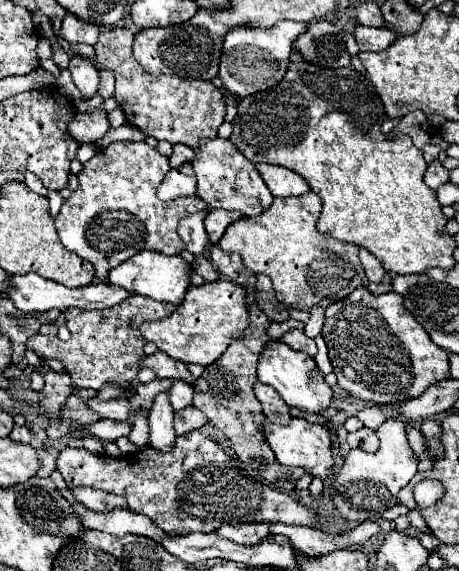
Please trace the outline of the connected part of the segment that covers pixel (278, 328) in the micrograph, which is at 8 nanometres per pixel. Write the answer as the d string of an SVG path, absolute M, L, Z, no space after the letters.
M288 319L282 323L271 322L268 328L268 335L274 339L280 339L285 333L292 329L304 329L304 323L294 319Z

